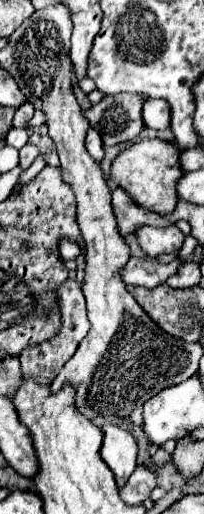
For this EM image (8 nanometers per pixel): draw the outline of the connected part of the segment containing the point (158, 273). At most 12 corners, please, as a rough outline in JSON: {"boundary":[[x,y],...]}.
{"boundary":[[131,257],[119,271],[125,285],[159,287],[181,269],[151,257]]}

